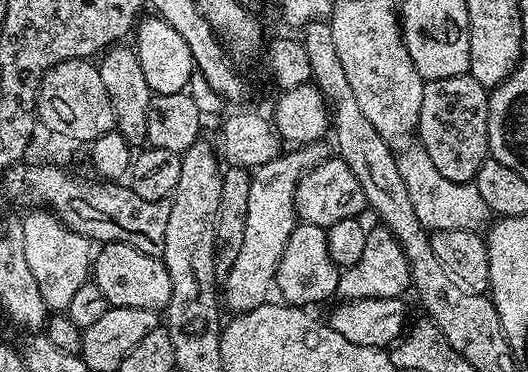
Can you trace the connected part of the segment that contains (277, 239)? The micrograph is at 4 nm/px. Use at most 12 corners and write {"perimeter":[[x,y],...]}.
{"perimeter":[[323,141],[255,167],[246,236],[222,278],[233,315],[269,301]]}

